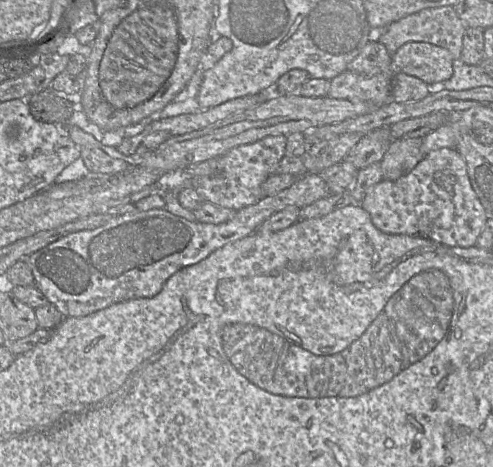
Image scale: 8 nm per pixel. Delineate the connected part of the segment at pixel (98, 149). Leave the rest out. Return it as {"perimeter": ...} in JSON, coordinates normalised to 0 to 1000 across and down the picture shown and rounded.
{"perimeter":[[[132,270],[136,289],[158,313],[164,336],[185,370],[237,373],[288,355],[304,325],[252,332],[233,315],[215,313],[156,270]]]}

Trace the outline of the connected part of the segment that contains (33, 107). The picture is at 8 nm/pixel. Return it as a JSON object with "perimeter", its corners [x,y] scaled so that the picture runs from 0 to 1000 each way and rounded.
{"perimeter":[[[103,186],[51,212],[65,248],[83,261],[134,268],[148,244],[146,208]]]}

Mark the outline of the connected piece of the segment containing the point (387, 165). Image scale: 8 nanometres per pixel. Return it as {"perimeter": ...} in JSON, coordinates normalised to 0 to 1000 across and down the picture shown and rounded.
{"perimeter":[[[856,296],[795,300],[771,347],[777,383],[791,388],[809,383],[830,370],[856,336]]]}

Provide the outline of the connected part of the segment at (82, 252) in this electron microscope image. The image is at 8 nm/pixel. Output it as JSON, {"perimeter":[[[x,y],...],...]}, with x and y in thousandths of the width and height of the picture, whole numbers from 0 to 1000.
{"perimeter":[[[621,370],[604,379],[588,400],[558,418],[533,422],[517,437],[483,448],[469,469],[446,480],[383,473],[347,456],[337,445],[229,460],[209,484],[128,505],[65,542],[53,559],[71,597],[69,612],[114,655],[130,679],[170,679],[233,649],[316,634],[327,625],[335,604],[359,580],[410,559],[462,520],[505,505],[556,456],[582,441],[602,441],[611,448],[667,415],[667,403],[649,373]]]}

